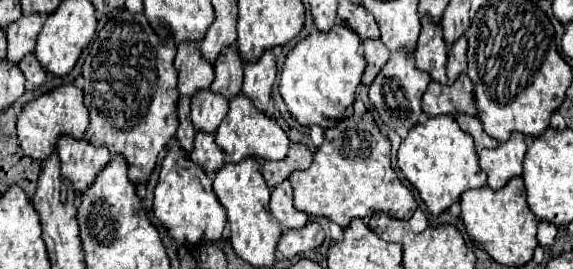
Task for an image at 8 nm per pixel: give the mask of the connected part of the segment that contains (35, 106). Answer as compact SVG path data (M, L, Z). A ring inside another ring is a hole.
M66 83L34 97L22 107L22 113L18 115L18 141L28 157L44 161L56 149L58 135L72 135L80 139L84 137L86 127L88 111L82 101L82 89L78 89L74 83Z

